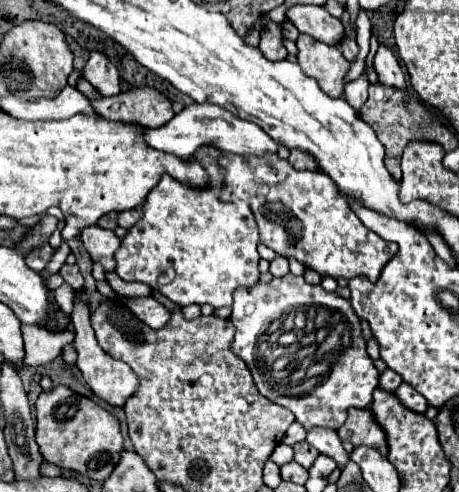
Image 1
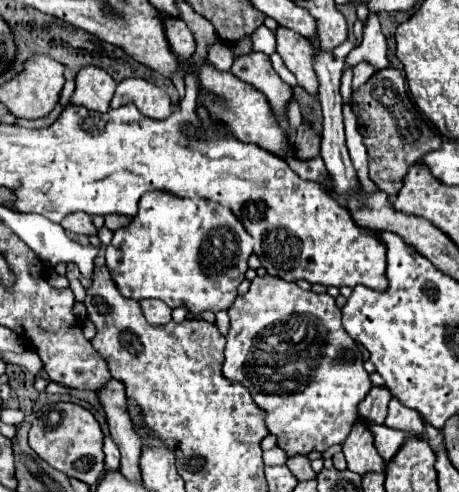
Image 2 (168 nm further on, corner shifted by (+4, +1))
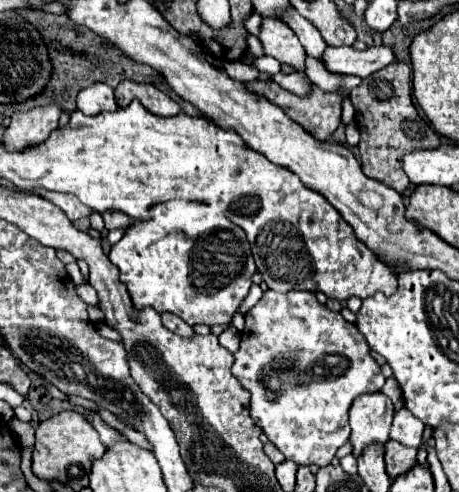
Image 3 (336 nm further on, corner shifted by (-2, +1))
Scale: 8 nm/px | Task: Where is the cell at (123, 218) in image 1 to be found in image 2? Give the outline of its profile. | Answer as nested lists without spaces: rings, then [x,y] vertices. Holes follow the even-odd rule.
[[[112,214],[112,216],[106,216],[106,228],[110,228],[110,230],[118,230],[118,228],[128,226],[130,220],[132,220],[130,216],[116,216],[116,214]]]

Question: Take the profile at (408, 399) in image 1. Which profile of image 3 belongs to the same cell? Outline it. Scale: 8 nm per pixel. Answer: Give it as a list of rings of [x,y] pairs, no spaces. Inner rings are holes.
[[[402,408],[394,414],[394,422],[392,422],[392,430],[390,430],[392,440],[396,440],[408,448],[418,448],[422,444],[422,432],[424,432],[422,420],[418,420],[410,410]]]

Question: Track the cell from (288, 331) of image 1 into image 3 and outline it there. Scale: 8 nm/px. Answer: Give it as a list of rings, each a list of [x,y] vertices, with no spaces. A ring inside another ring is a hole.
[[[264,292],[262,300],[248,312],[246,316],[246,328],[242,332],[242,338],[240,338],[240,348],[238,352],[234,354],[236,362],[232,366],[232,372],[236,376],[236,380],[250,392],[250,416],[254,420],[254,424],[258,428],[262,428],[262,432],[268,436],[270,442],[274,442],[288,460],[296,462],[298,466],[308,466],[308,464],[318,464],[318,466],[326,466],[332,462],[336,450],[350,438],[350,426],[348,426],[348,410],[350,410],[350,404],[356,396],[362,396],[362,394],[370,394],[370,392],[378,392],[382,386],[384,386],[384,374],[380,370],[380,366],[376,364],[376,360],[370,356],[370,348],[366,344],[366,340],[360,336],[358,328],[354,324],[348,324],[342,314],[338,312],[332,312],[328,310],[324,304],[320,304],[316,300],[316,294],[314,292],[288,292],[288,294],[280,294],[280,292]]]

